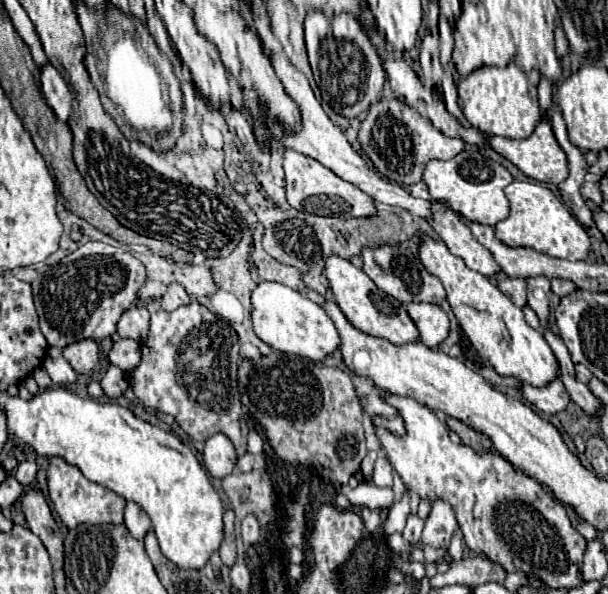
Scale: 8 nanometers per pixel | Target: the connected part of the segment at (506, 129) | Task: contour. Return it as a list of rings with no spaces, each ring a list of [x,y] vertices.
[[[510,63],[508,67],[480,67],[468,77],[458,81],[458,105],[472,127],[486,135],[500,135],[508,139],[526,139],[532,135],[536,123],[540,121],[538,93],[536,87],[528,83],[526,73]]]

